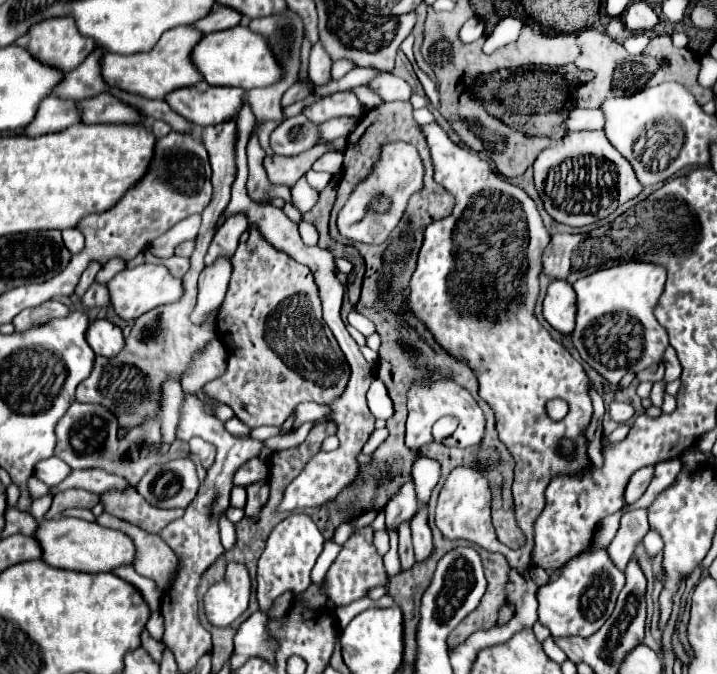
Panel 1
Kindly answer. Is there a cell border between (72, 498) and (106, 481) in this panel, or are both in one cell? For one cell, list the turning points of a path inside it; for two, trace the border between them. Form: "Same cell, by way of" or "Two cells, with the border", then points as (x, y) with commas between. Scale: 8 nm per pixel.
Two cells, with the border (51, 497), (61, 491), (76, 488), (84, 489), (89, 491), (89, 493), (100, 496)

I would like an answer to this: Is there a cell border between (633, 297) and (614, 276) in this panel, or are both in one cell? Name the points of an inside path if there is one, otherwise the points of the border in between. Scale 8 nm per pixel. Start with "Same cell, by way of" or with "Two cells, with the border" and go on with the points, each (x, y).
Same cell, by way of (627, 284)

